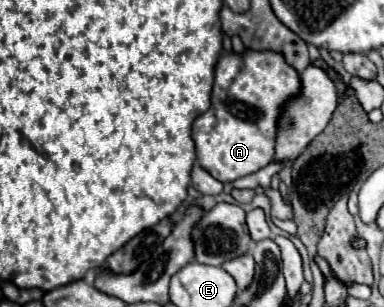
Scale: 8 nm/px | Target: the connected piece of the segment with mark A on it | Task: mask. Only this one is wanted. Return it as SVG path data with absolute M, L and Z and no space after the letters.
M246 48L242 54L222 54L214 74L212 106L192 124L200 166L224 184L268 166L276 150L276 122L296 90L300 90L300 74L274 50Z

